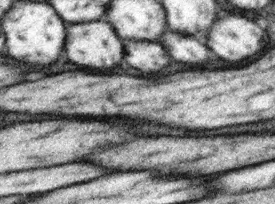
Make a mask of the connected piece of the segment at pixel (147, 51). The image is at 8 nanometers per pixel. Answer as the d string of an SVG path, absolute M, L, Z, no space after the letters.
M124 40L126 55L123 57L128 65L140 69L142 73L160 73L172 65L171 54L160 42Z

